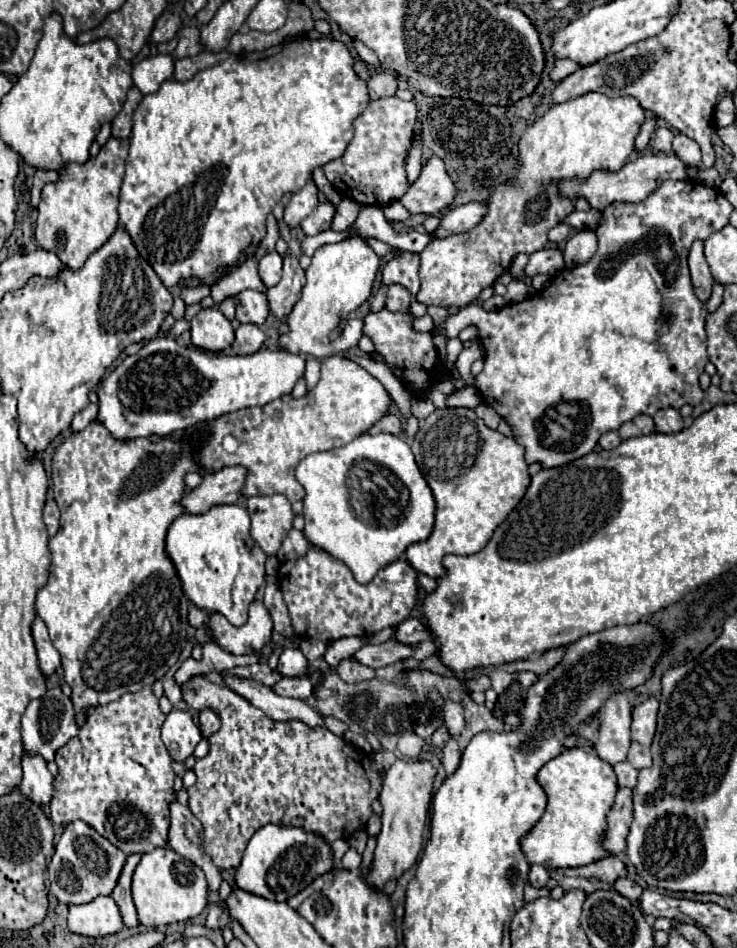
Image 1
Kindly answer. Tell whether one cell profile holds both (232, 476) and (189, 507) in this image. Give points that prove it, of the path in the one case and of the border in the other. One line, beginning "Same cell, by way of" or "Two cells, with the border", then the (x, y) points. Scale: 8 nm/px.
Same cell, by way of (208, 485)

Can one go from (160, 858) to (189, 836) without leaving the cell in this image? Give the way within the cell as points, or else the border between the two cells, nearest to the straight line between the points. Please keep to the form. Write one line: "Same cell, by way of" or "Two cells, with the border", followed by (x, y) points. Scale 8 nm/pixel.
Two cells, with the border (168, 845), (174, 852), (191, 860), (204, 872), (207, 880), (207, 891), (209, 892)

